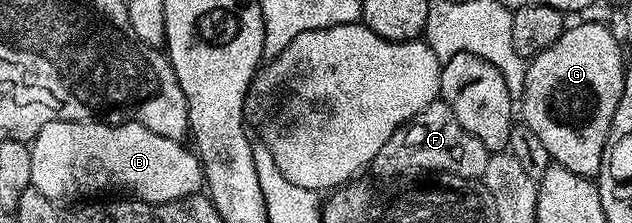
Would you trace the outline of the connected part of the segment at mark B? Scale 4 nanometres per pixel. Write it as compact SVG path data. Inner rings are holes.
M50 121L32 140L30 157L30 177L32 186L52 203L63 204L63 199L96 197L99 191L123 193L140 199L144 203L169 203L175 199L186 199L204 187L204 170L200 168L200 157L195 150L184 148L183 142L162 137L140 123L109 123L107 121Z

